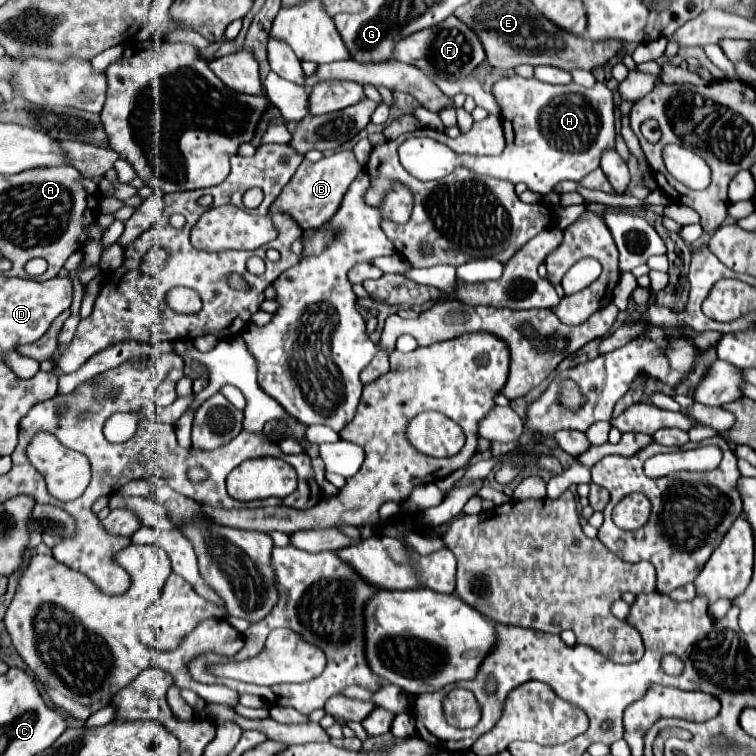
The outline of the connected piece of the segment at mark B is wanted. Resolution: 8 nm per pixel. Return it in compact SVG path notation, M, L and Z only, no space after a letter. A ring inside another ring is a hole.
M334 152L332 156L326 156L318 162L310 162L304 160L296 174L292 176L292 180L286 184L286 188L282 190L282 194L278 196L278 200L274 202L274 212L286 212L290 214L304 230L306 228L320 228L322 224L326 224L334 212L338 210L342 196L346 194L350 182L356 178L360 166L354 158L352 152Z

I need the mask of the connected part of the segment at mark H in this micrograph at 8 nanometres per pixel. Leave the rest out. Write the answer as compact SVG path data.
M510 76L502 78L494 84L494 96L502 104L502 120L504 120L504 134L506 134L506 148L500 156L488 156L486 160L474 160L470 168L476 172L492 174L502 180L510 180L512 184L524 182L530 190L546 196L554 192L556 184L562 180L574 180L580 182L584 176L588 176L592 170L600 164L600 154L606 148L614 148L614 104L612 104L612 92L604 84L596 84L594 88L584 88L578 84L566 84L566 86L554 86L540 82L536 78L522 78L522 76Z

